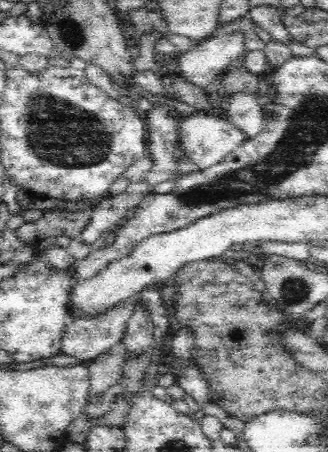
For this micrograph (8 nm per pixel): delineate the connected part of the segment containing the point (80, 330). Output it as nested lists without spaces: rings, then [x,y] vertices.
[[[74,284],[70,285],[67,290],[68,298],[68,324],[65,328],[65,333],[62,339],[62,353],[73,356],[77,359],[93,359],[105,352],[108,352],[112,346],[116,346],[118,342],[121,342],[126,324],[134,312],[134,300],[140,298],[138,294],[132,296],[129,300],[120,302],[112,308],[108,308],[106,312],[102,314],[92,314],[92,316],[85,316],[84,314],[73,314],[73,298],[72,290]]]

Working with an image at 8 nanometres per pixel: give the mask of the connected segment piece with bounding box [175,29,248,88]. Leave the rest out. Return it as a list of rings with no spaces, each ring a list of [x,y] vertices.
[[[242,29],[212,34],[177,56],[175,66],[188,81],[210,88],[230,68],[230,64],[247,54],[246,33]]]

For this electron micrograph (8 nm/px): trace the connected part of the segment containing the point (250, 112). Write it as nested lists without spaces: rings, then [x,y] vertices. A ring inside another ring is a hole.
[[[234,94],[228,100],[228,120],[241,130],[247,139],[256,138],[266,126],[267,113],[258,106],[255,94]]]

